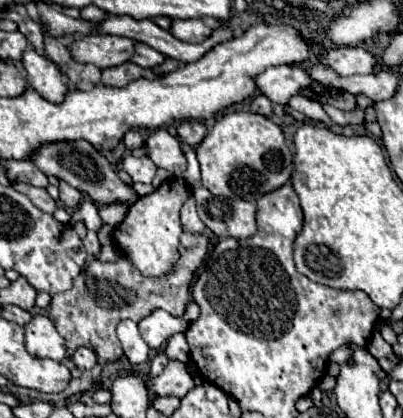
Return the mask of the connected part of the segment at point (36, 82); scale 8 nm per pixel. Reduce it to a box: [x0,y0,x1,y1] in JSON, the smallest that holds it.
[22,47,68,103]

